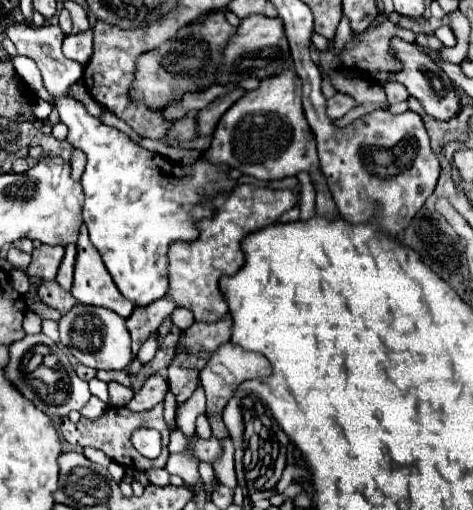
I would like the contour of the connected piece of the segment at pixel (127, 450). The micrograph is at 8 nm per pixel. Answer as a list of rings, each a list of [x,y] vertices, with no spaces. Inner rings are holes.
[[[158,404],[148,412],[130,412],[128,408],[112,406],[112,408],[106,408],[102,412],[102,416],[98,416],[94,420],[82,416],[76,424],[72,424],[66,416],[62,416],[60,418],[60,432],[62,432],[66,442],[76,444],[76,446],[98,448],[98,450],[102,450],[107,456],[110,456],[110,460],[114,460],[114,462],[118,462],[124,467],[134,468],[134,470],[140,470],[140,472],[144,472],[148,468],[164,468],[166,462],[168,462],[168,436],[170,436],[170,430],[166,428],[166,422],[162,418],[162,410],[164,410],[164,404]],[[140,426],[156,428],[162,434],[162,454],[156,460],[148,460],[142,454],[138,454],[138,450],[130,442],[130,434]]]

